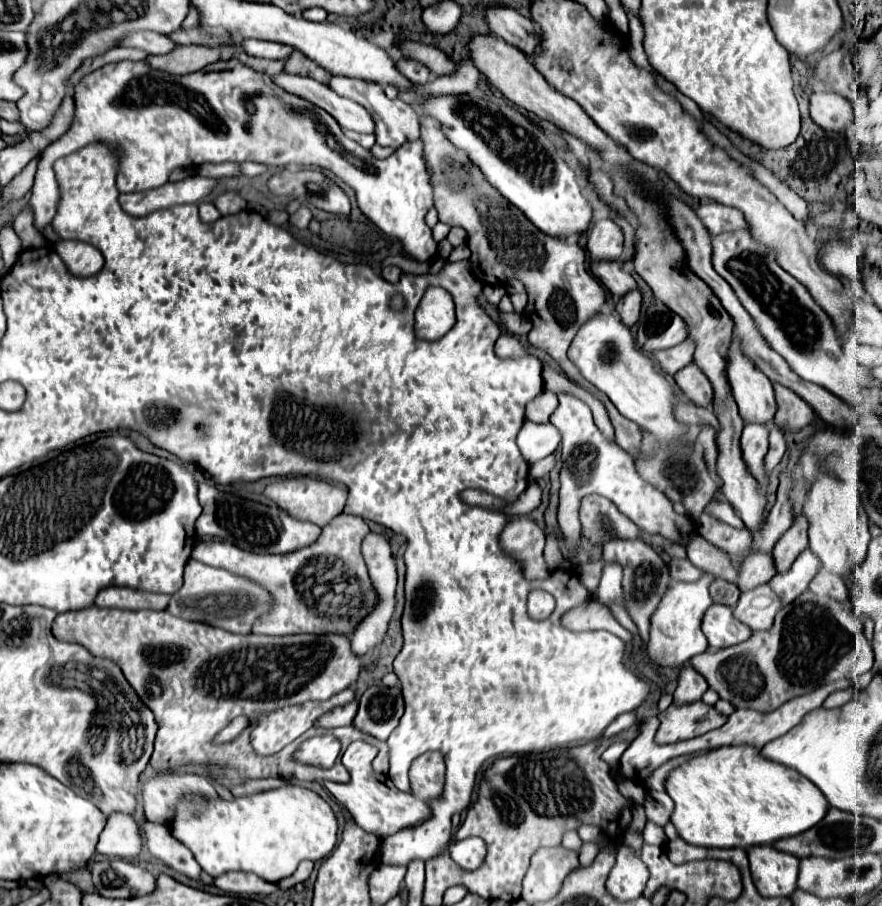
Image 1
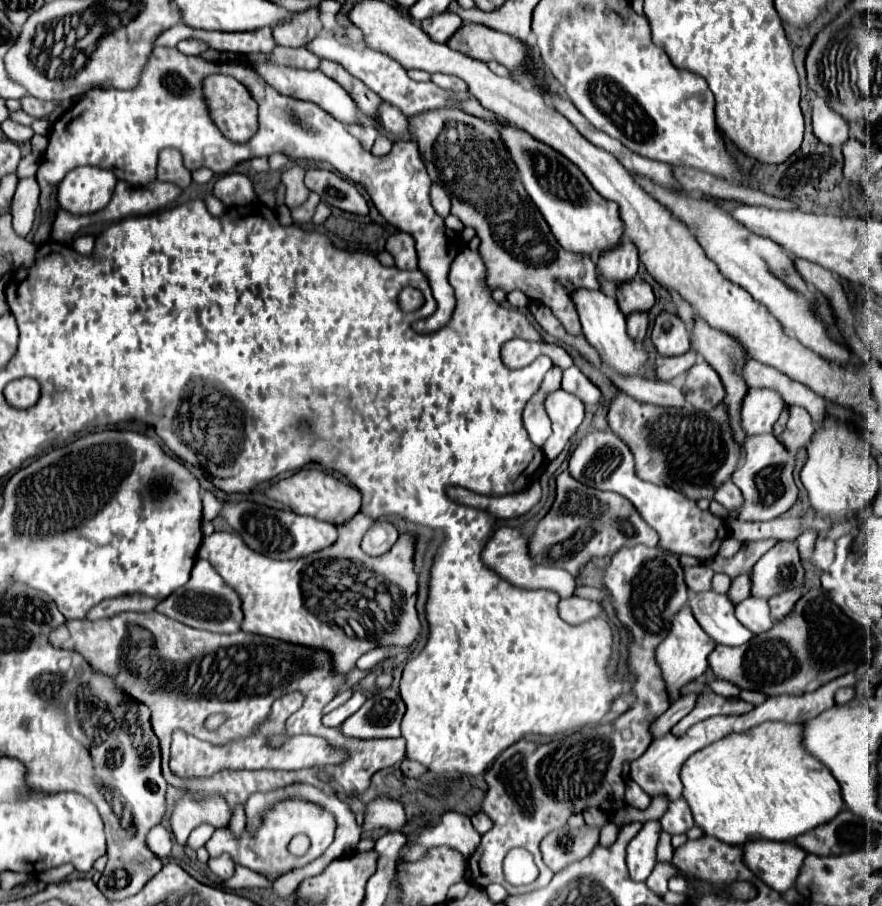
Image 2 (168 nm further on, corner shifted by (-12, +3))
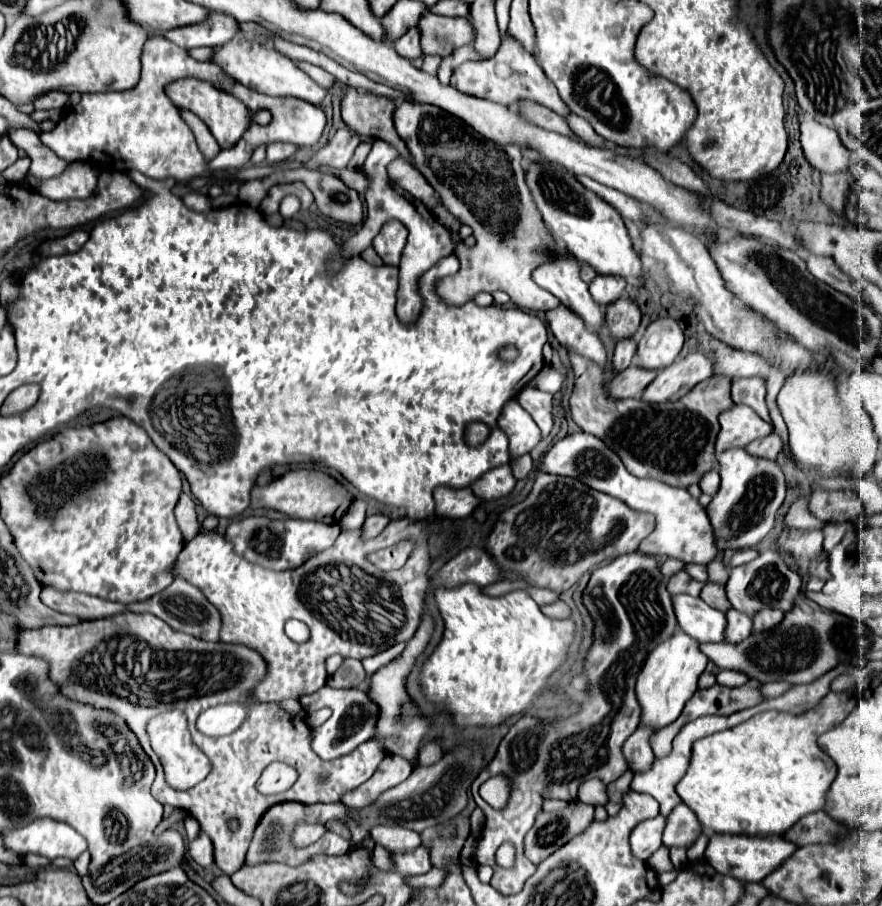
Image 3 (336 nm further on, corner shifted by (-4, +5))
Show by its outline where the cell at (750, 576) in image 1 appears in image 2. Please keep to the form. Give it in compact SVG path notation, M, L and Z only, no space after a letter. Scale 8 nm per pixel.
M744 573L740 577L736 577L732 581L732 587L730 587L730 593L728 597L734 601L734 603L740 603L744 599L750 597L750 589L752 589L752 581L750 581L750 573Z

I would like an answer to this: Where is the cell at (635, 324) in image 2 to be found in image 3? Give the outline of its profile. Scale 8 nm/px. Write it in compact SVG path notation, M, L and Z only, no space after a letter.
M634 339L618 341L616 349L614 349L614 355L612 355L612 361L610 361L610 373L616 375L616 373L624 371L632 363L634 353L636 353L636 341Z

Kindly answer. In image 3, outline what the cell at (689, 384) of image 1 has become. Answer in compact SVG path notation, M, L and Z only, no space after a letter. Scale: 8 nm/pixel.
M692 353L684 357L682 361L672 363L670 367L662 369L654 377L650 387L644 389L642 399L650 403L676 401L696 383L710 379L710 377L712 377L712 369L710 369L708 359L702 353Z

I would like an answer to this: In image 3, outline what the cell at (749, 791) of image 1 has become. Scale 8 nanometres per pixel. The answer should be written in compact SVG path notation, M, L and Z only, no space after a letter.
M830 691L818 707L802 715L786 715L778 711L764 711L752 719L736 725L732 729L714 733L694 743L692 761L688 773L676 785L682 801L696 813L704 831L710 833L736 833L736 835L782 835L788 831L802 815L820 811L824 807L824 795L836 777L836 765L818 747L818 735L830 731L846 719L846 715L856 707L856 697L850 693Z

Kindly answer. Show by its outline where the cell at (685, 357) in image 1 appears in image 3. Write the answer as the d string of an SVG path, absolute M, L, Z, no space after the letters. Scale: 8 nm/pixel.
M630 365L626 371L612 377L612 381L606 385L606 393L612 399L626 399L634 397L638 399L644 391L644 387L656 377L656 371L642 371L636 365Z

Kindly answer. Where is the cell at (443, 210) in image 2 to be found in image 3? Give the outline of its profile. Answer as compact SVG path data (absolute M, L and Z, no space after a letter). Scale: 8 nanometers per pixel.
M394 159L394 163L390 163L390 167L388 167L388 175L390 175L390 181L392 183L396 183L404 191L412 193L428 209L434 209L436 207L434 189L428 185L428 181L424 179L424 175L418 169L414 169L410 163L406 163L402 159Z

